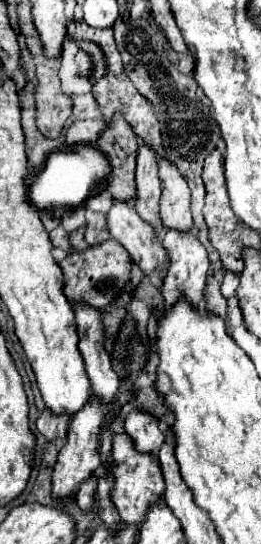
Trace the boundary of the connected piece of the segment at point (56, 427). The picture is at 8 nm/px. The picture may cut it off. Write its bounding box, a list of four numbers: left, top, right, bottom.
[35,409,69,439]

